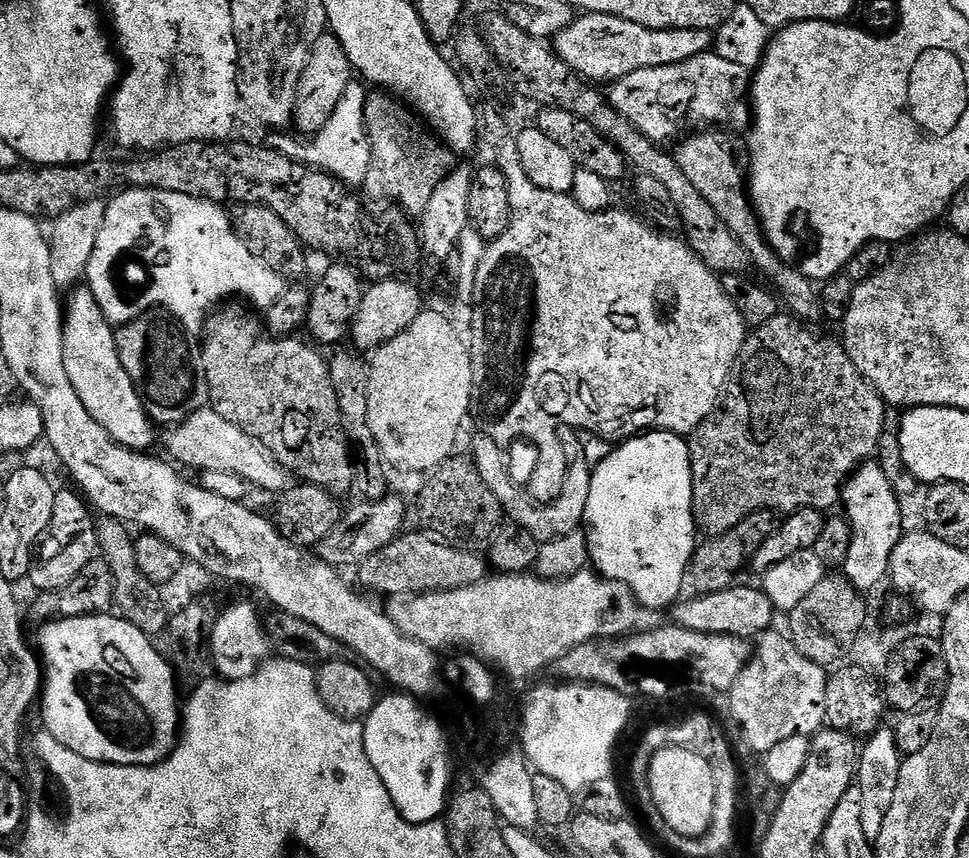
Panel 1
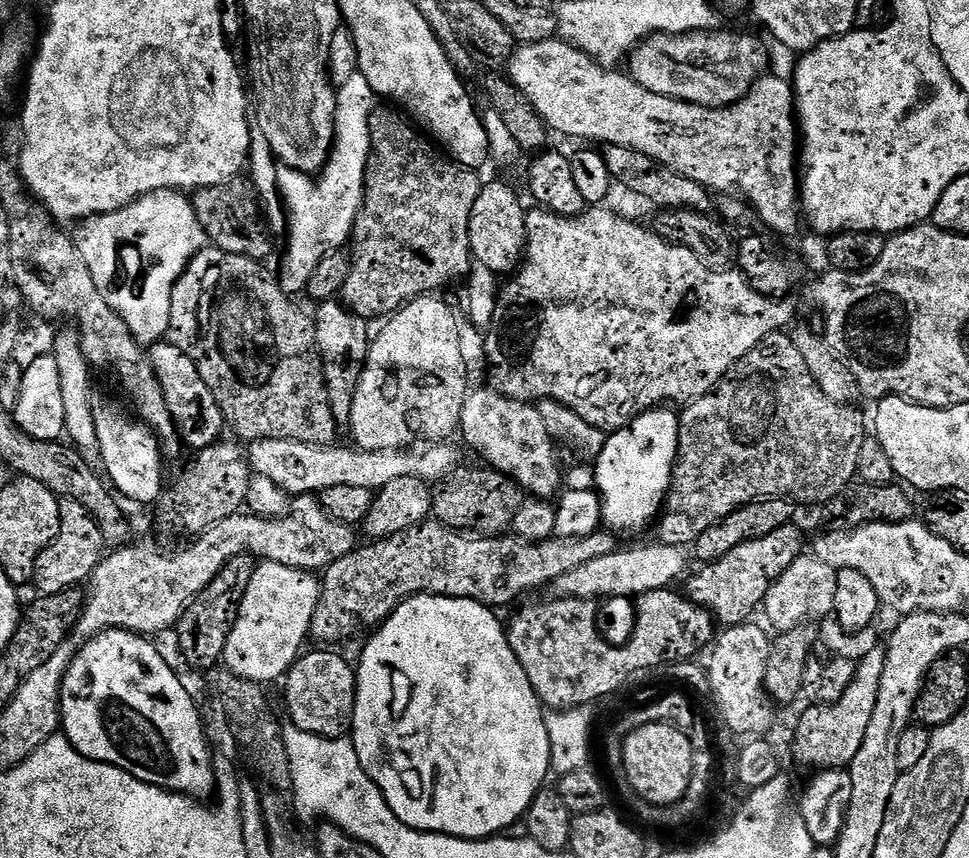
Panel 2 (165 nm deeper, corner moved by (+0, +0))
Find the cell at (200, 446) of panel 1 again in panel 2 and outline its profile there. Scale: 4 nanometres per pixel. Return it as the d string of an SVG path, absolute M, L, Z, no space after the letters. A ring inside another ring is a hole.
M289 438L251 441L247 445L246 455L255 475L270 478L270 482L278 482L278 486L282 486L289 494L318 494L330 486L362 486L375 493L398 478L418 478L429 482L445 480L462 464L459 450L450 445L448 442L432 442L419 450L395 448L366 452L355 446L340 448Z

